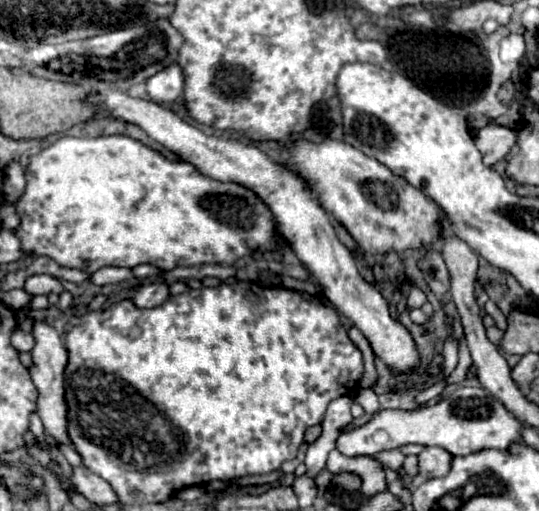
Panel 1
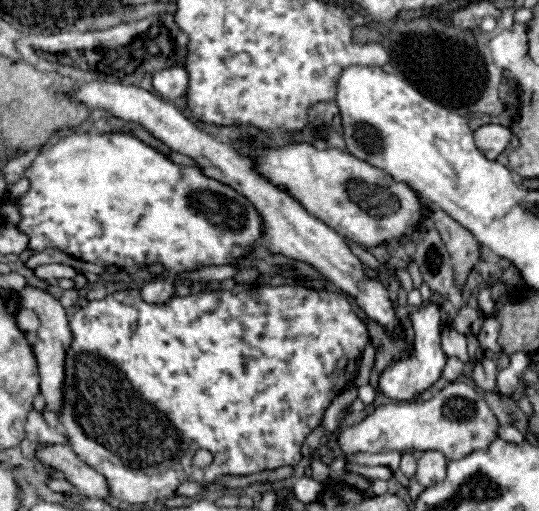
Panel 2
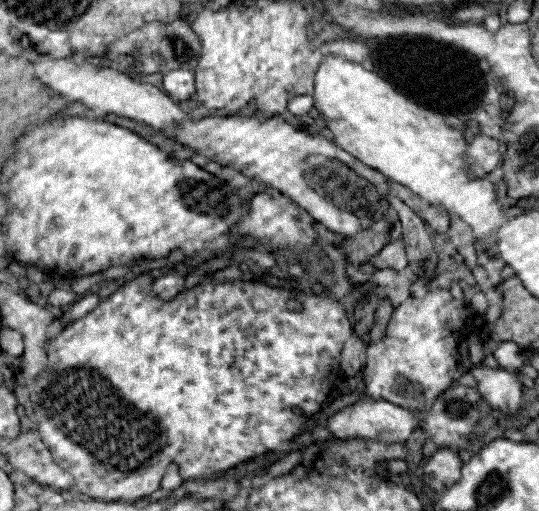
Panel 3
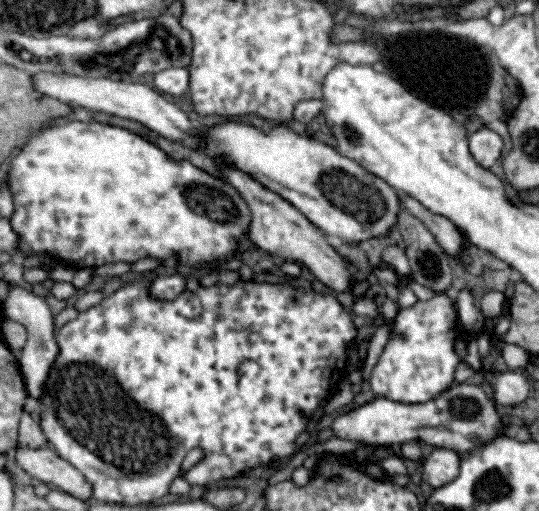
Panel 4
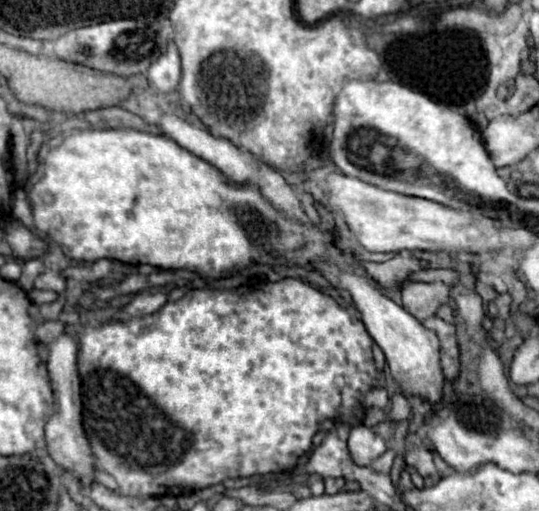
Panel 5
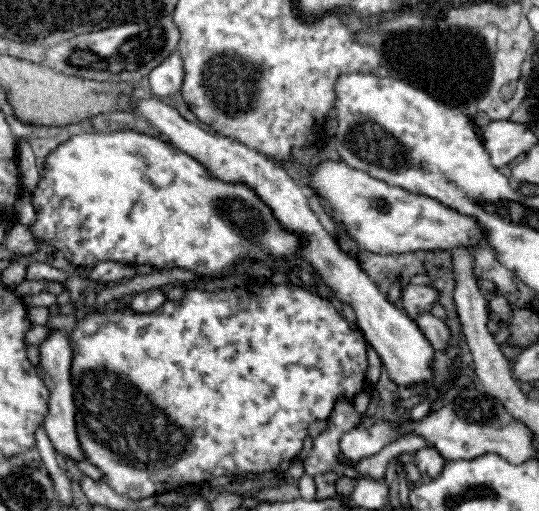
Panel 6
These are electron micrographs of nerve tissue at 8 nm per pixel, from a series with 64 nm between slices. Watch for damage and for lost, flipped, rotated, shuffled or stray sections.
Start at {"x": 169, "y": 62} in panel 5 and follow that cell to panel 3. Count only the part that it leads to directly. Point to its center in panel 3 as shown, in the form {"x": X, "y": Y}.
{"x": 181, "y": 86}

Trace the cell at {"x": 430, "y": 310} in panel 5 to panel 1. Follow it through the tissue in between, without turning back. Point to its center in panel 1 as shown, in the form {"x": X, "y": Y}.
{"x": 416, "y": 298}

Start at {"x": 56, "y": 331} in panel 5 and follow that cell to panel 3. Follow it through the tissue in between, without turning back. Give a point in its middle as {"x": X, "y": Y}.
{"x": 10, "y": 342}

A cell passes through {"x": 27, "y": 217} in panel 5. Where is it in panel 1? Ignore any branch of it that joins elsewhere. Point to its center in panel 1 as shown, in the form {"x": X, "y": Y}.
{"x": 8, "y": 214}

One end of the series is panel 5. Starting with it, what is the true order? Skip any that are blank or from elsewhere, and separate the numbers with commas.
5, 6, 1, 2, 4, 3

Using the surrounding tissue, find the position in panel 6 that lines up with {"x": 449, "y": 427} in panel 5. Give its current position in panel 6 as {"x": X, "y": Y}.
{"x": 449, "y": 423}

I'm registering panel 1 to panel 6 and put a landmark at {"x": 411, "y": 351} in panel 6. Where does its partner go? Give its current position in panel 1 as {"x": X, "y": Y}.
{"x": 411, "y": 359}

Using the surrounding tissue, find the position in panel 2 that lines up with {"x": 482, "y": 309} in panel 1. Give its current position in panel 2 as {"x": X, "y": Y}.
{"x": 478, "y": 302}

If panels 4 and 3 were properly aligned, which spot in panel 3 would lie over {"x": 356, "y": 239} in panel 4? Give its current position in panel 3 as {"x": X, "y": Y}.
{"x": 357, "y": 236}

